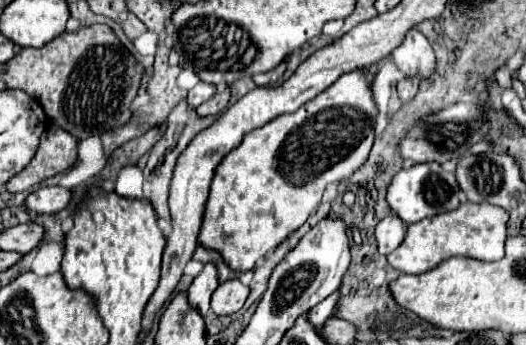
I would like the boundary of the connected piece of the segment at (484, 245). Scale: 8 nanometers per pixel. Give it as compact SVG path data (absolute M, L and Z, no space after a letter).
M460 203L456 211L446 211L432 219L408 225L402 245L388 255L388 263L400 273L426 273L448 257L472 257L478 261L498 261L504 257L508 213L488 203Z

